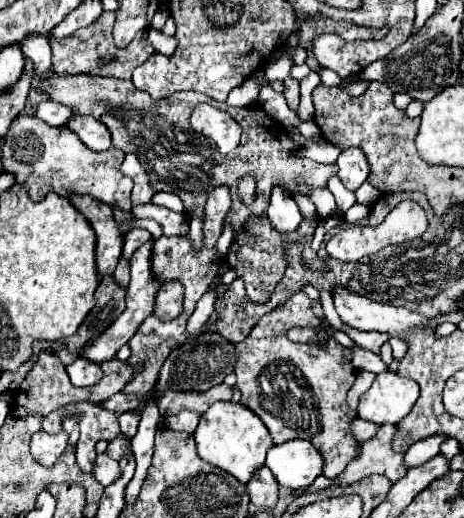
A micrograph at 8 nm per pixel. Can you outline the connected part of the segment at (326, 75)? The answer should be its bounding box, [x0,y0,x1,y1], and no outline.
[319,68,357,86]

